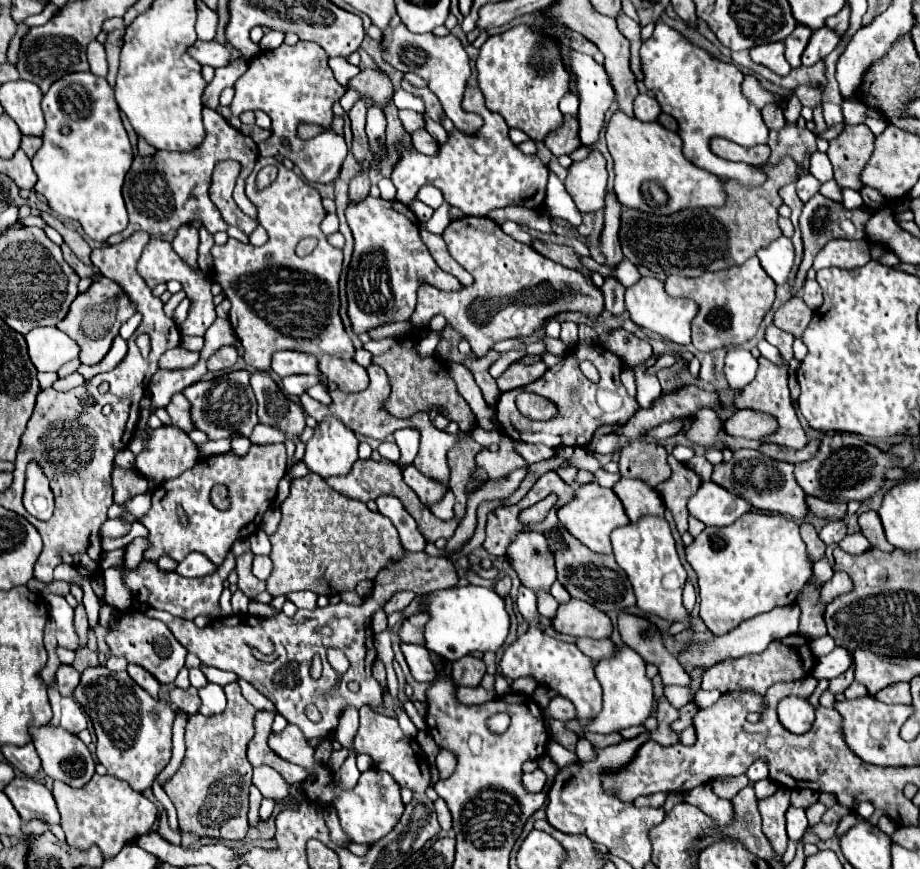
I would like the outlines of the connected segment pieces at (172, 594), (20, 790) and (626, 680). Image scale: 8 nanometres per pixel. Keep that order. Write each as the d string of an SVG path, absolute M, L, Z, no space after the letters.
M142 562L138 570L126 570L124 566L118 566L118 568L124 572L126 586L132 590L132 594L140 602L150 604L156 610L166 610L166 612L186 618L186 620L194 620L200 614L206 614L212 618L220 616L218 600L224 590L224 586L222 586L224 578L218 572L200 576L200 578L184 578L184 576L178 576L176 572L160 572L154 562Z
M18 774L6 786L4 792L14 804L16 812L22 816L22 820L42 818L48 824L60 824L60 816L58 816L52 792L44 784L36 782L34 778Z
M618 646L612 658L602 658L594 666L596 678L604 690L604 704L602 712L594 718L592 724L582 728L576 720L566 722L570 730L588 730L588 732L598 732L598 734L610 734L618 732L628 726L642 724L654 708L654 696L652 696L652 682L646 678L646 666L642 664L642 658L628 646Z

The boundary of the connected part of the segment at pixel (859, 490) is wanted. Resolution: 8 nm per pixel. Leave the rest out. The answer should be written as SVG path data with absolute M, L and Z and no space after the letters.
M834 432L824 434L824 442L820 442L820 448L812 460L796 464L794 476L808 496L816 496L824 502L866 502L876 490L882 488L884 474L894 464L896 460L890 458L890 454L866 444L860 436Z

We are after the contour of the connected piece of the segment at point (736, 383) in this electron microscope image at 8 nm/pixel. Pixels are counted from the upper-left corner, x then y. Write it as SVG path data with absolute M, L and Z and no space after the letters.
M738 346L728 350L724 372L732 390L738 390L750 384L750 380L754 380L756 376L756 370L758 370L758 362L746 348Z

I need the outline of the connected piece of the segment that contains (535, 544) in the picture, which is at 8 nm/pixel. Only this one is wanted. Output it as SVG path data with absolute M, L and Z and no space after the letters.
M522 530L506 548L506 560L530 590L550 590L556 580L554 554L550 554L544 534Z

